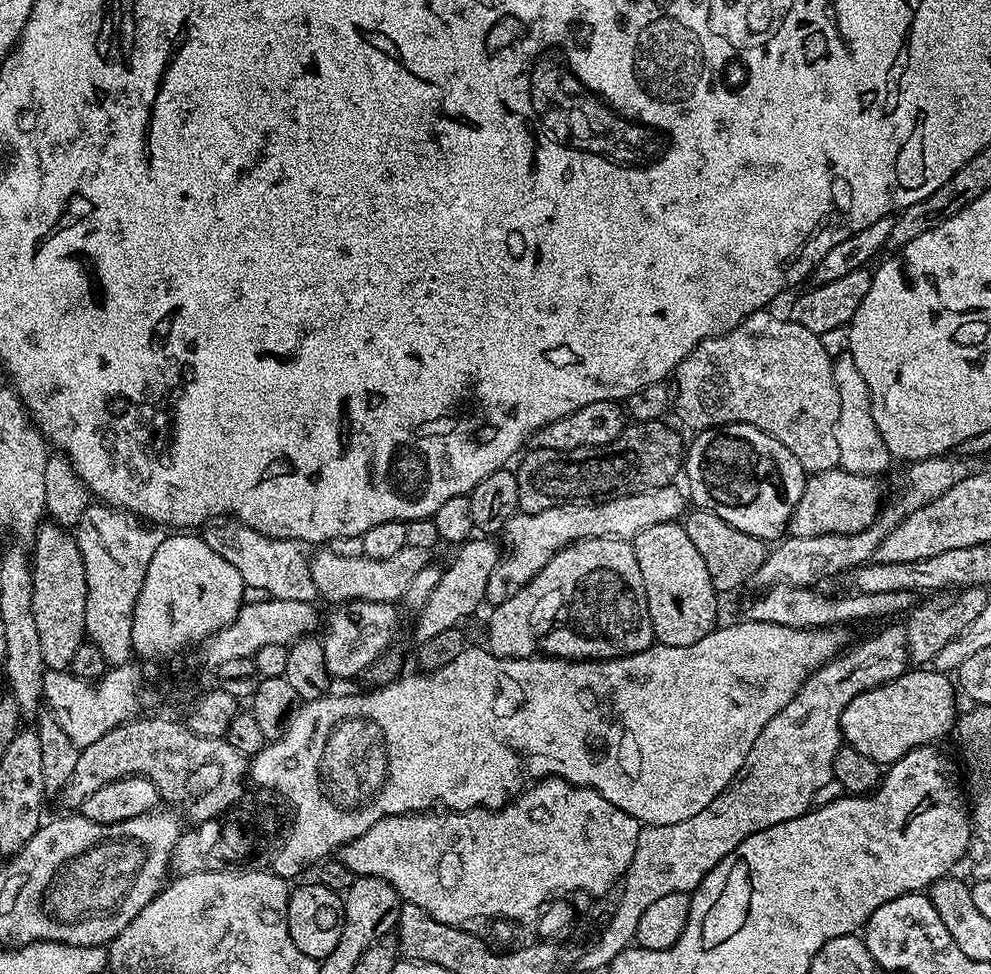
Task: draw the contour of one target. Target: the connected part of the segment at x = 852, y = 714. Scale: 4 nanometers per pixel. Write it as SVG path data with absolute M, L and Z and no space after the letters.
M908 670L889 684L858 694L842 710L843 743L881 766L896 763L910 750L924 744L935 745L947 732L949 735L953 731L958 720L952 688L954 692L951 675L935 670Z

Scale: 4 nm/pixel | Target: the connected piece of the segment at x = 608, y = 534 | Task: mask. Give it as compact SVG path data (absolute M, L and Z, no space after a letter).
M667 484L638 494L626 494L622 498L614 498L601 504L554 506L541 512L517 511L503 526L502 537L504 536L504 544L508 549L505 552L503 549L494 566L494 574L490 574L490 582L486 582L485 601L492 606L506 602L508 596L514 595L518 589L534 579L546 566L546 562L554 558L556 552L576 540L610 538L631 542L639 532L646 530L646 526L671 520L679 521L686 512L686 496L681 489L680 492L676 486Z

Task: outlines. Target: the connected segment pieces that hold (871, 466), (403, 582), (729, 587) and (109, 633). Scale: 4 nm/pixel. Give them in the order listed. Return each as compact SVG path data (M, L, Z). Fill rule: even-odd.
M847 327L838 330L826 330L826 334L819 336L826 354L833 357L832 369L834 382L838 386L838 458L839 467L845 472L876 476L894 464L890 450L886 450L886 442L882 442L882 434L878 434L878 426L874 422L872 403L866 382L862 374L858 374L858 366L854 366L854 358L847 355L850 346L850 334ZM840 356L840 357L839 357Z
M403 548L391 558L371 560L369 556L358 558L341 558L338 554L327 550L320 550L310 560L310 578L314 578L316 595L322 601L329 600L329 605L349 604L352 600L365 600L366 602L382 602L383 604L396 604L404 599L404 587L430 563L429 550L417 548Z
M692 510L683 517L682 523L686 534L690 534L690 542L694 542L698 554L702 554L702 562L706 562L710 582L714 582L717 593L724 594L742 587L747 580L751 581L755 577L758 566L762 566L766 555L765 541L742 534L742 530L718 518L718 514Z
M89 503L82 518L77 522L74 535L82 554L86 570L86 626L84 635L106 658L109 666L127 664L133 659L132 627L134 626L134 606L138 594L142 590L142 582L146 578L146 570L150 566L150 558L154 558L154 550L158 550L162 539L159 527L141 522L131 512L122 508L111 508L108 504Z

